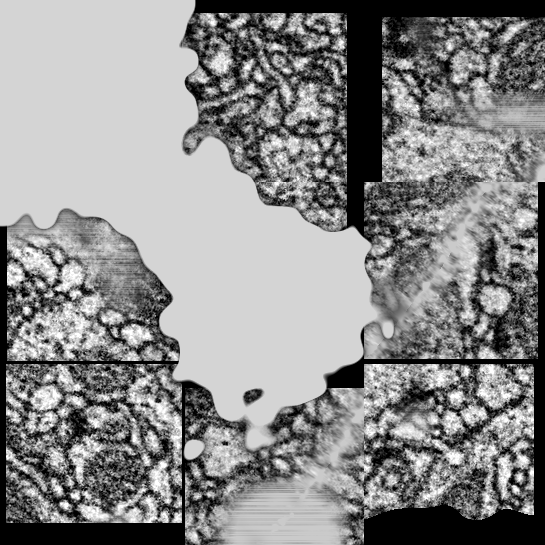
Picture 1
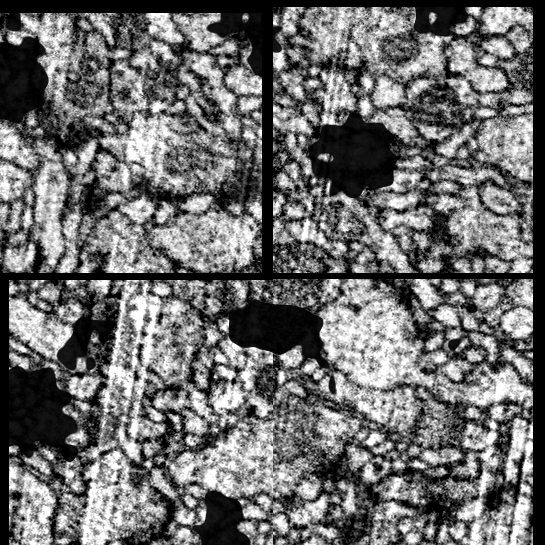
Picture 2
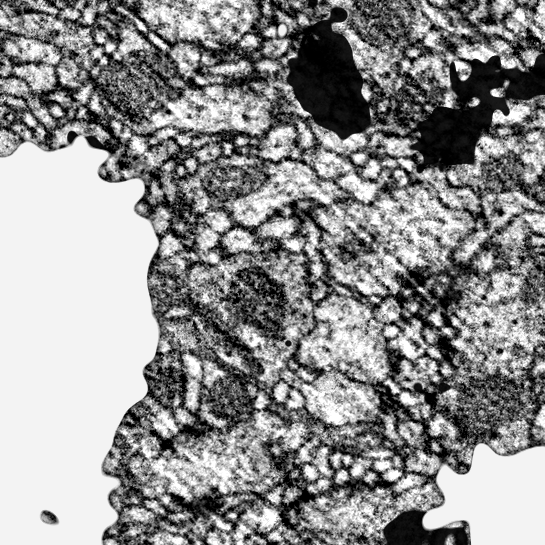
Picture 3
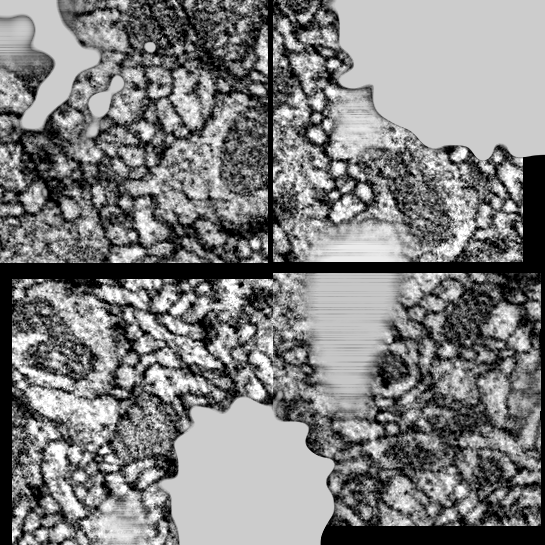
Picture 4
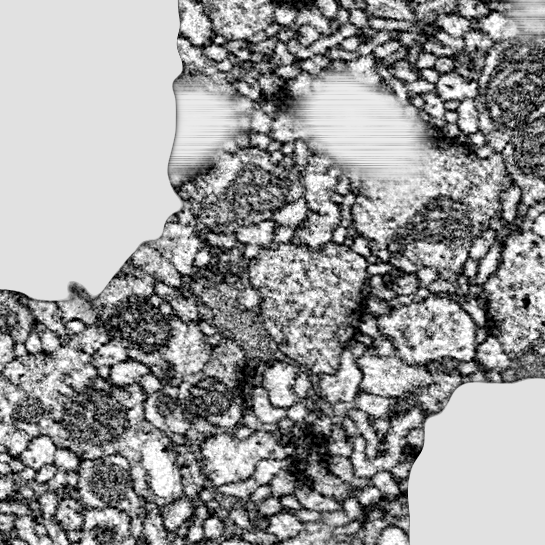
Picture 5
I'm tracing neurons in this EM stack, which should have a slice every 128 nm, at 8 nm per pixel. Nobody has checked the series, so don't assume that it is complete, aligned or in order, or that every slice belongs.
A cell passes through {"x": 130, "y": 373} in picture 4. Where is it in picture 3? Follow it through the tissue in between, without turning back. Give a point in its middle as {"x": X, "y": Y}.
{"x": 411, "y": 343}

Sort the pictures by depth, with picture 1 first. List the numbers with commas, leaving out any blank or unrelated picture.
1, 5, 3, 2, 4

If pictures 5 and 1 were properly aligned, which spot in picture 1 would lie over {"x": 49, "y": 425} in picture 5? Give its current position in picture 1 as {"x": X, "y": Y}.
{"x": 53, "y": 371}

